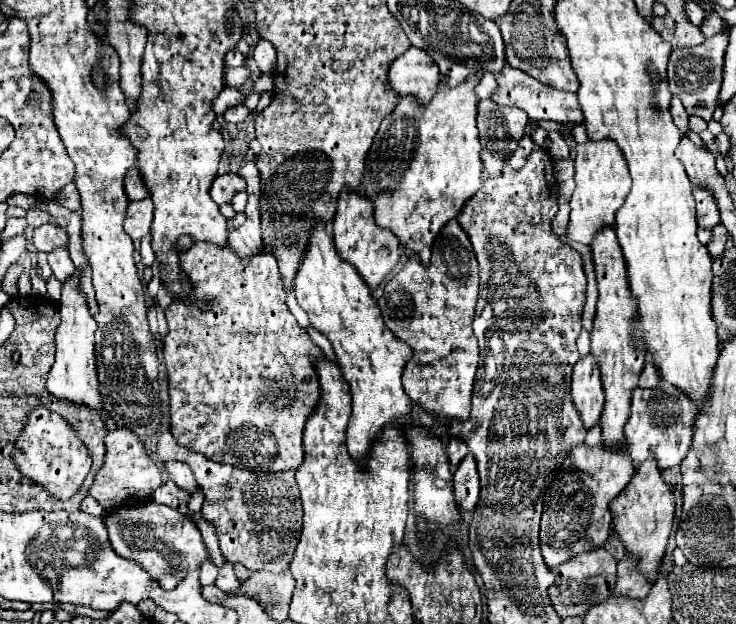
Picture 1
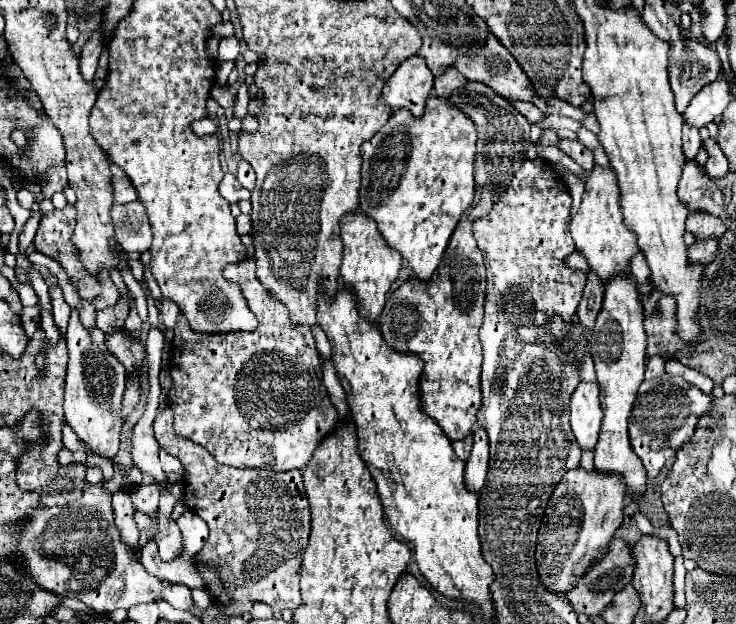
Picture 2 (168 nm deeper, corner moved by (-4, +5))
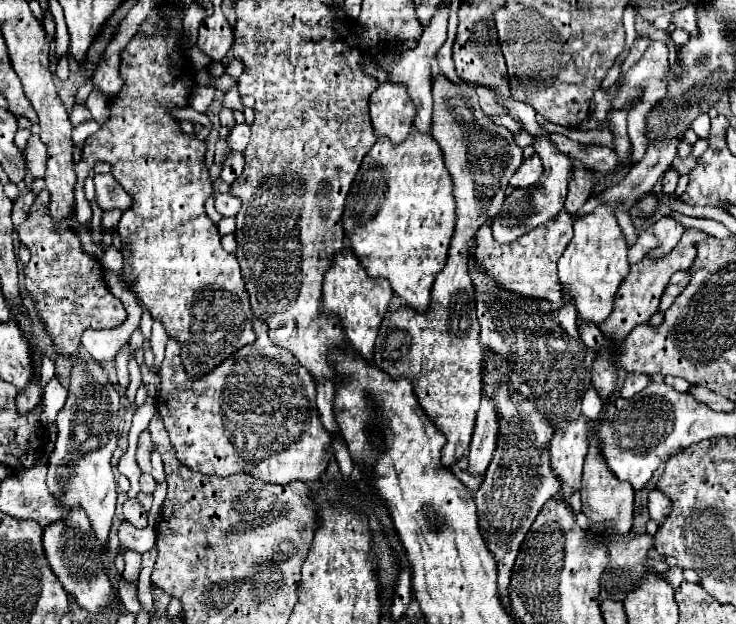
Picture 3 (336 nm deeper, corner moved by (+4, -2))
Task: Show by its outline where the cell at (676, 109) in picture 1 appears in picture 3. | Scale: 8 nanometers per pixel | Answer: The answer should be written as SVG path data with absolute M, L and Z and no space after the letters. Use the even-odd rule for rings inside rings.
M666 171L662 177L662 195L674 195L676 189L676 181L678 181L678 173L676 171Z

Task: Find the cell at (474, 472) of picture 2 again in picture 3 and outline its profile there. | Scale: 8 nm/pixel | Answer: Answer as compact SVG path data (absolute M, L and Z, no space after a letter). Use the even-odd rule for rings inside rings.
M482 397L472 443L470 443L470 453L468 453L470 473L478 475L488 469L496 449L498 433L500 433L500 415L498 415L496 403L490 397Z

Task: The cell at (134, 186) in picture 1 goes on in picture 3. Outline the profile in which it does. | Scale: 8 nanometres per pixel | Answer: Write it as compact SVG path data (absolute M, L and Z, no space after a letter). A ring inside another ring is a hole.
M112 173L94 175L94 185L96 185L96 201L104 211L108 209L128 211L132 207L132 197L120 187L120 183L114 179Z

